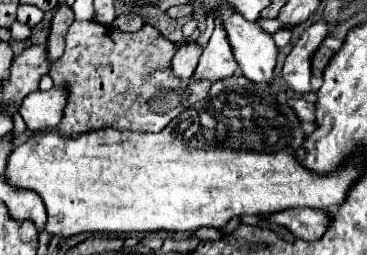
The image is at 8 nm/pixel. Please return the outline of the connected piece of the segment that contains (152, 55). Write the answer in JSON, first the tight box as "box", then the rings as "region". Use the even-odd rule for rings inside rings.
{"box":[49,21,211,137],"region":[[[73,21],[73,25],[69,27],[69,31],[67,31],[67,45],[65,45],[65,53],[63,53],[63,57],[61,59],[57,59],[53,65],[51,65],[51,71],[49,71],[49,75],[53,77],[53,83],[55,83],[55,87],[63,87],[65,89],[65,93],[67,93],[67,105],[65,105],[65,115],[63,115],[63,119],[61,119],[61,123],[59,123],[59,133],[63,133],[65,137],[77,137],[77,135],[81,135],[81,133],[87,133],[87,131],[93,131],[93,129],[101,129],[101,127],[119,127],[119,119],[127,119],[129,121],[129,131],[161,131],[173,117],[177,117],[183,109],[187,109],[187,107],[191,107],[193,103],[197,103],[197,101],[201,101],[201,99],[205,99],[207,97],[207,93],[209,93],[209,87],[211,87],[211,83],[207,83],[207,81],[195,81],[195,83],[191,83],[191,79],[179,79],[179,77],[175,77],[173,73],[171,73],[171,59],[173,59],[173,55],[175,55],[175,45],[169,41],[169,39],[165,39],[155,27],[151,27],[151,25],[145,25],[145,27],[141,27],[139,31],[135,31],[135,33],[123,33],[123,31],[119,31],[117,27],[107,27],[107,25],[101,25],[101,23],[95,23],[95,21]]]}

